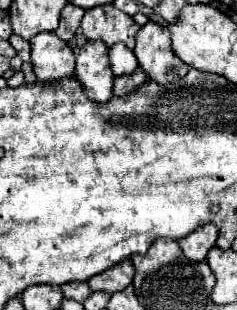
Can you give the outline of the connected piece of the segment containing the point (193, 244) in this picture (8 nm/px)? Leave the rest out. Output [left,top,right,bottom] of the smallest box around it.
[180,224,218,262]

